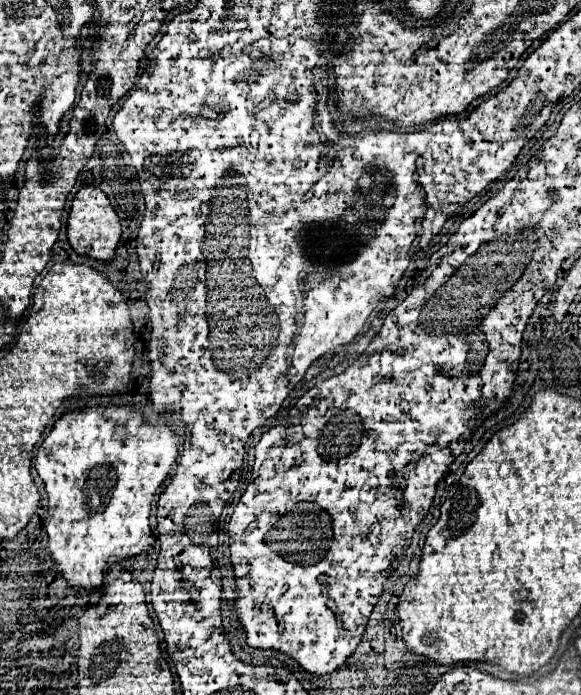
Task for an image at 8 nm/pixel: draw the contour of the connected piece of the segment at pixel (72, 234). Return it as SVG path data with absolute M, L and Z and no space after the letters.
M85 184L75 194L73 206L71 206L71 212L67 218L67 238L69 238L71 248L77 254L85 254L85 256L105 260L105 262L113 258L115 248L121 238L121 224L119 224L119 216L111 208L109 198L105 196L105 192L101 188L93 186L93 184Z

